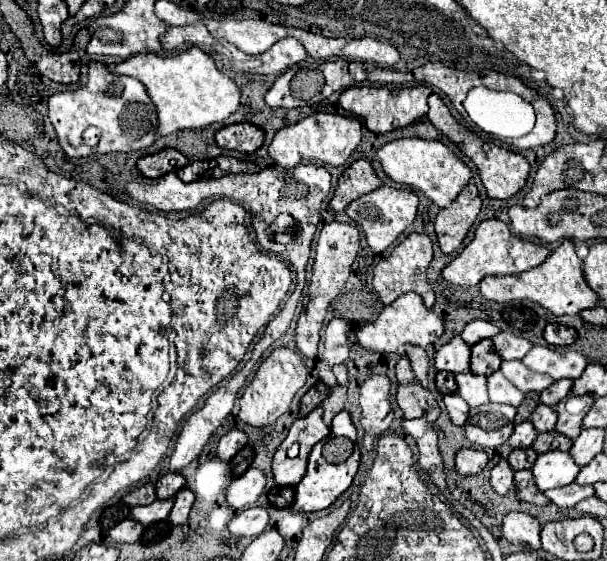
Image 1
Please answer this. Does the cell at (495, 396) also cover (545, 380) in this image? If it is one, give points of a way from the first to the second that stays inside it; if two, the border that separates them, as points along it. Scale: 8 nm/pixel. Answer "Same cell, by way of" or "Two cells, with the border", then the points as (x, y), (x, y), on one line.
Two cells, with the border (500, 369), (502, 374), (518, 390), (525, 393)

